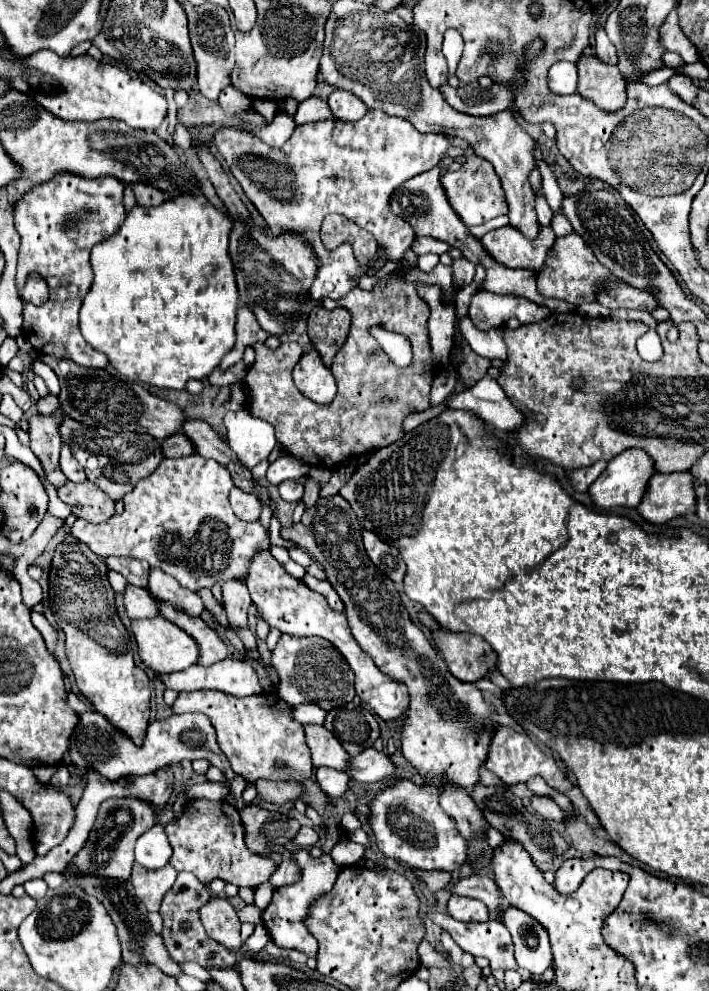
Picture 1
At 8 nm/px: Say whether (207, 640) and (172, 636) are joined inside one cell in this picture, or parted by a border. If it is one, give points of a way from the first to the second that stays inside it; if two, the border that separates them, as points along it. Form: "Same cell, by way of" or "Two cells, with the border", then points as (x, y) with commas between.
Two cells, with the border (159, 616), (164, 617), (164, 619), (183, 629), (187, 636), (192, 637), (196, 641), (200, 652), (197, 664)

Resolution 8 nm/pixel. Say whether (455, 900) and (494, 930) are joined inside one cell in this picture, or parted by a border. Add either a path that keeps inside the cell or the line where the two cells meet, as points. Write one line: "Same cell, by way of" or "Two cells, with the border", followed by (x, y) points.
Two cells, with the border (445, 910), (452, 917), (454, 917), (454, 919), (457, 919), (461, 922), (484, 922), (488, 921), (489, 918)

